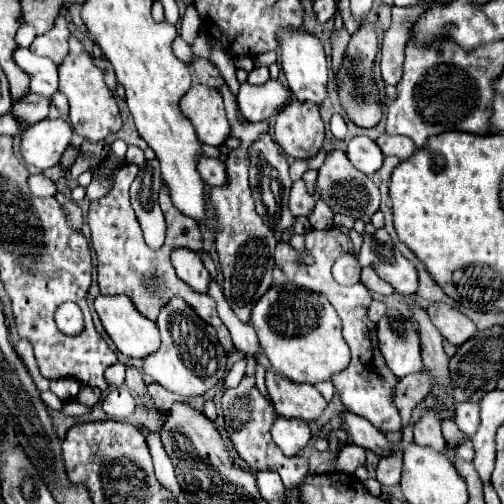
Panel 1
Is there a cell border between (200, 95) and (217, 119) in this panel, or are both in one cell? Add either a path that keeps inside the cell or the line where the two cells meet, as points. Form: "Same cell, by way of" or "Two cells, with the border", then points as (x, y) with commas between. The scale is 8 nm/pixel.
Same cell, by way of (212, 107)

